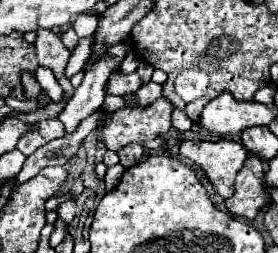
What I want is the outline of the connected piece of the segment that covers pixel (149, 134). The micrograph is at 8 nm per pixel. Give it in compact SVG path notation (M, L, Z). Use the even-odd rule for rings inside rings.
M127 94L123 96L127 106L125 108L119 108L115 110L113 114L109 114L99 130L99 140L105 144L107 150L113 150L113 152L119 152L123 146L131 144L131 142L147 142L147 140L153 140L161 134L167 134L173 124L171 124L171 112L173 112L173 104L169 100L165 100L163 96L157 98L153 104L141 108L135 104L135 94Z

